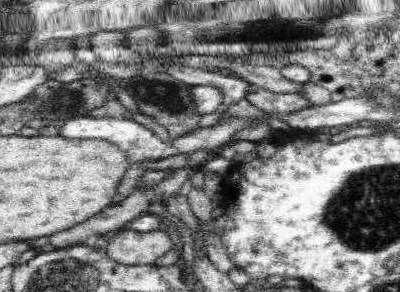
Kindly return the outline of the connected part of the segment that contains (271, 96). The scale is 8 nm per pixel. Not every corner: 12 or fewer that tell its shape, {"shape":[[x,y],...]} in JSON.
{"shape":[[249,83],[243,98],[262,112],[285,115],[310,105],[301,94]]}

